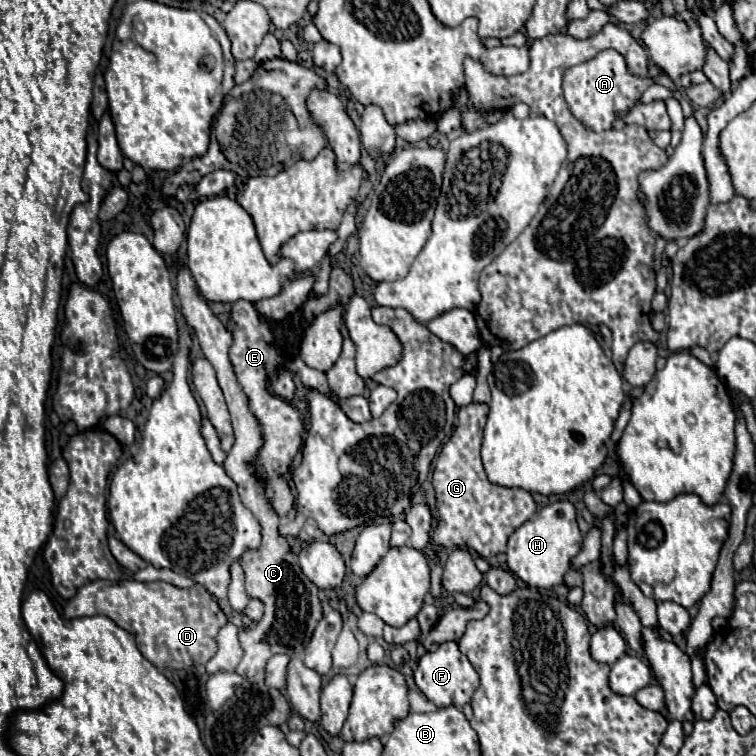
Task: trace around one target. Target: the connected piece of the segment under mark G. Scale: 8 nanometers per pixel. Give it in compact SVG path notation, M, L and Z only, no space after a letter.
M470 403L458 409L458 425L446 445L442 445L438 461L432 471L432 487L436 491L438 525L432 541L440 547L474 549L480 557L490 559L506 551L506 541L522 523L536 513L532 495L520 487L502 487L488 481L482 461L480 445L488 417L486 403Z

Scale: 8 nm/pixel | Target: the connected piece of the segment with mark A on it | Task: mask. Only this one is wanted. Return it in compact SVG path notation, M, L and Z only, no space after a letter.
M604 49L596 55L596 59L588 59L584 63L578 63L576 67L570 67L564 73L562 91L570 113L586 129L604 131L604 129L610 129L610 125L614 123L614 117L628 113L652 83L654 79L640 79L640 75L632 75L628 71L628 65L624 63L624 55L612 49Z

